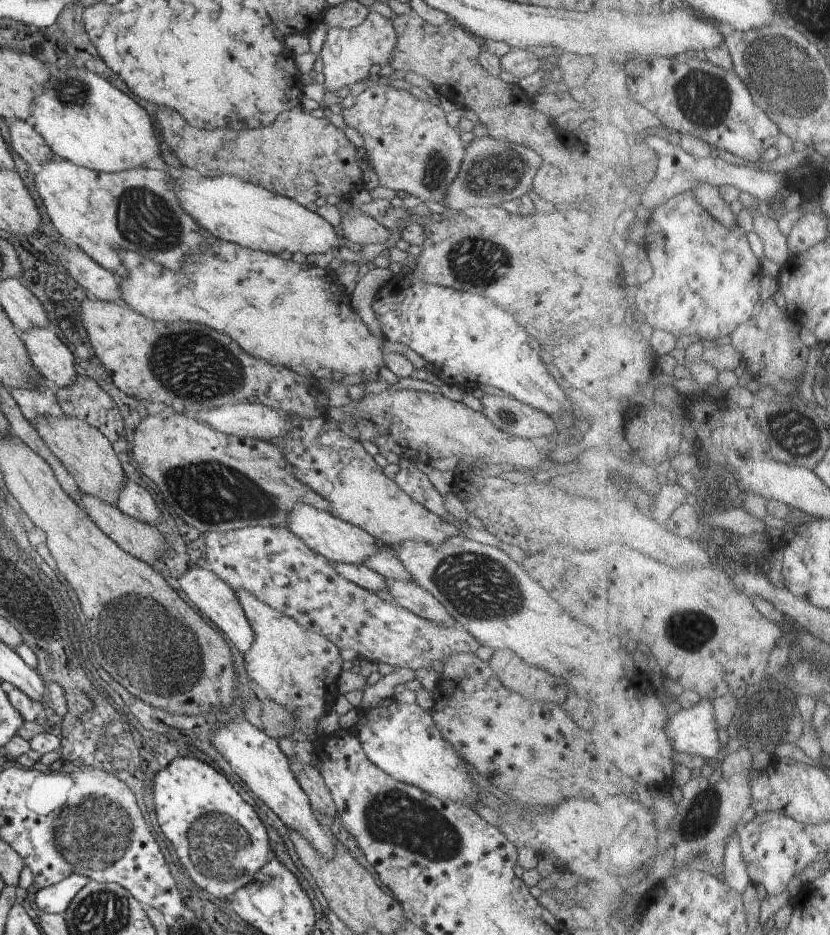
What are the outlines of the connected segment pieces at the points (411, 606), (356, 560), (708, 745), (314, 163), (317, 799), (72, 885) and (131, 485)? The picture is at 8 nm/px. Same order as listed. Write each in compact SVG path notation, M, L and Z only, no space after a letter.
M386 579L386 590L400 606L436 626L452 626L455 623L433 594L417 583Z
M294 504L288 514L287 529L298 536L310 550L322 554L333 563L364 565L366 558L380 552L382 543L359 526L350 524L332 513L316 510L307 504Z
M704 698L695 707L673 715L669 734L677 750L715 760L725 749L720 728L715 700Z
M299 107L282 112L270 126L252 130L216 128L216 130L200 130L193 127L181 114L175 110L158 108L158 124L164 136L164 142L178 156L183 167L194 168L202 175L212 178L223 174L240 177L242 182L259 185L272 194L280 194L291 198L300 204L314 202L321 195L334 194L341 199L351 199L352 194L366 190L363 172L356 158L357 148L350 142L344 130L332 124L329 116L317 118L310 113L304 113Z
M292 762L289 764L289 768L308 796L309 804L312 809L314 808L314 812L328 812L328 816L338 814L337 810L334 810L334 802L330 798L329 789L316 767Z
M73 873L70 877L63 879L57 884L44 887L31 895L30 902L36 910L46 913L63 915L68 911L70 902L76 894L89 882L87 877Z
M128 478L124 482L120 494L118 494L117 507L126 516L130 516L138 522L144 522L144 524L155 527L160 523L161 513L152 494Z

